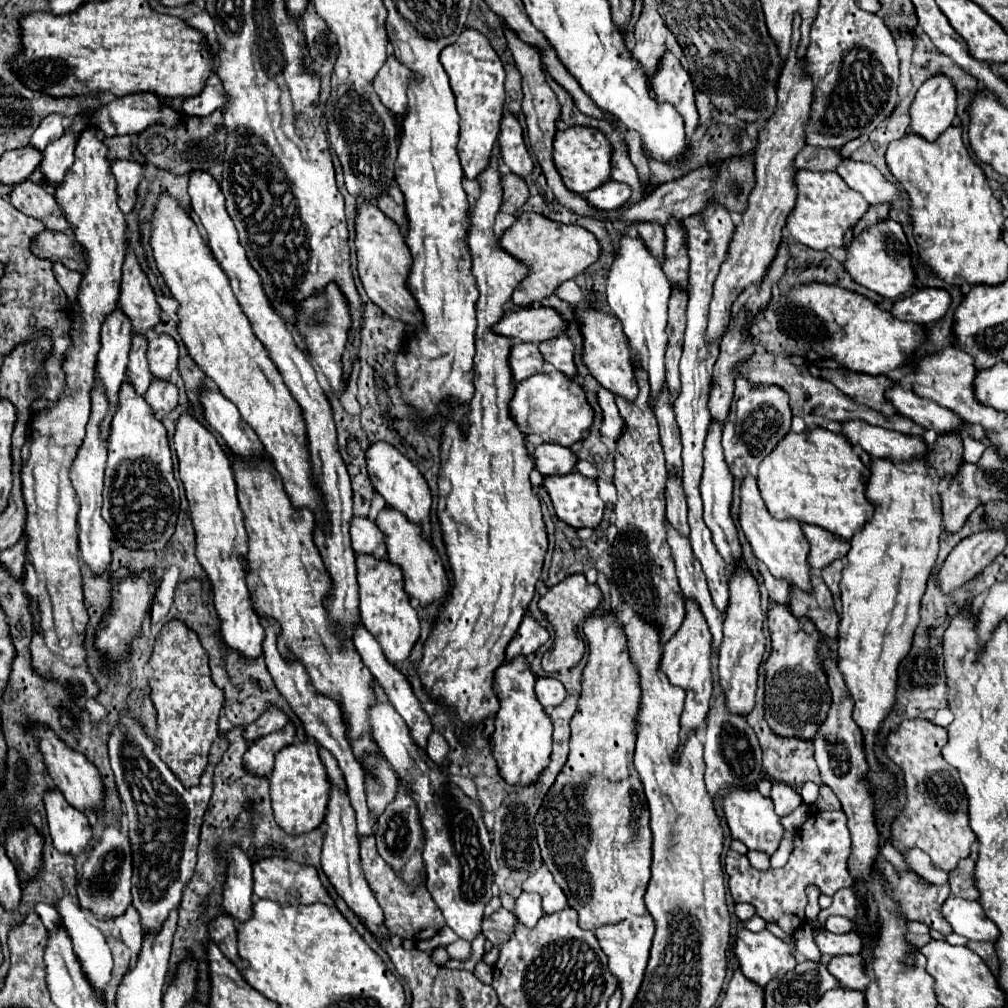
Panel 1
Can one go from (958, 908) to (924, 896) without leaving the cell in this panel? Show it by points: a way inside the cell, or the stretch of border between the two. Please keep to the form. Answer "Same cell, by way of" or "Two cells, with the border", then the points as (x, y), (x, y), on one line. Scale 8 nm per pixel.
Two cells, with the border (951, 894), (948, 897), (946, 903), (944, 903), (944, 906), (942, 907), (942, 913), (943, 916), (946, 918), (946, 921), (950, 923), (953, 932)

